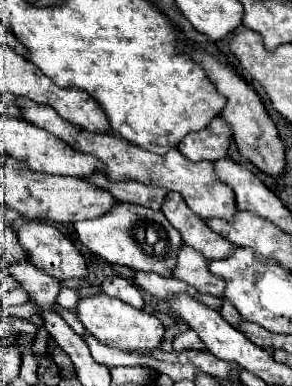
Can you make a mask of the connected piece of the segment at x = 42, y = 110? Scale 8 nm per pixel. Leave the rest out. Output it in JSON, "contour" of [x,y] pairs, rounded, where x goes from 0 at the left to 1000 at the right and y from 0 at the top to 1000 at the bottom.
{"contour":[[[65,251],[58,272],[65,272],[86,313],[168,339],[195,360],[236,370],[243,381],[257,381],[257,386],[271,386],[284,396],[312,396],[312,402],[339,407],[366,427],[360,453],[373,464],[387,464],[387,469],[476,469],[490,479],[524,479],[524,484],[558,484],[572,495],[606,495],[606,500],[627,505],[627,516],[647,531],[647,541],[661,552],[675,552],[682,562],[695,562],[695,567],[736,567],[736,562],[743,567],[771,567],[771,573],[798,573],[805,567],[805,552],[812,552],[805,500],[798,500],[798,490],[784,500],[777,474],[743,464],[723,417],[682,417],[682,422],[647,417],[606,386],[579,386],[551,407],[538,396],[497,391],[497,386],[428,365],[421,355],[401,355],[401,350],[318,350],[318,345],[305,345],[291,334],[271,334],[250,319],[209,308],[195,298],[195,288],[182,277],[168,277],[168,272],[134,272],[134,267],[120,267],[106,256],[86,256],[86,251]]]}

